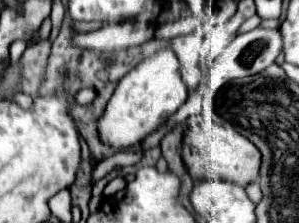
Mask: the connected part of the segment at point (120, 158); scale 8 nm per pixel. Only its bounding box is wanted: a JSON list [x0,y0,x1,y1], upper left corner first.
[91,151,142,185]

